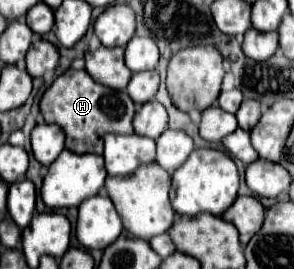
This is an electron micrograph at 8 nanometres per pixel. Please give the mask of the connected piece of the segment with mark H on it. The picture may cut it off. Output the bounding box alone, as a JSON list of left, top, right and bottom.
[40,69,134,155]

